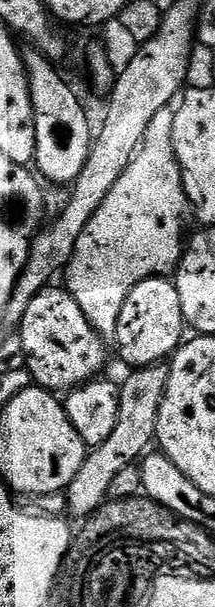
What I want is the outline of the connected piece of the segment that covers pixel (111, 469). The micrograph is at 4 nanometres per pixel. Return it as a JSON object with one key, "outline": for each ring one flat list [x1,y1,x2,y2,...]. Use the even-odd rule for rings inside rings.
{"outline":[[159,364,143,370,134,370,120,386,120,413,116,415,116,429,104,444,93,447,87,453,76,480,64,491,64,499,74,514,89,516,108,499,108,488,123,468,135,465,155,445,156,424,160,416,160,404,170,375,169,365],[150,446,150,447,149,447]]}

